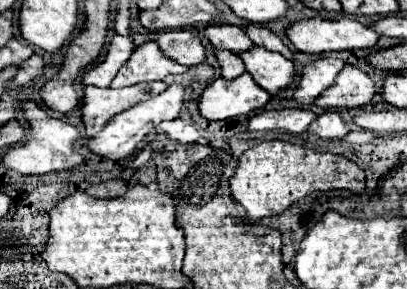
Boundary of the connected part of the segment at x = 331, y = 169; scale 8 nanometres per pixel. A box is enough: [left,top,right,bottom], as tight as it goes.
[229,139,365,221]

